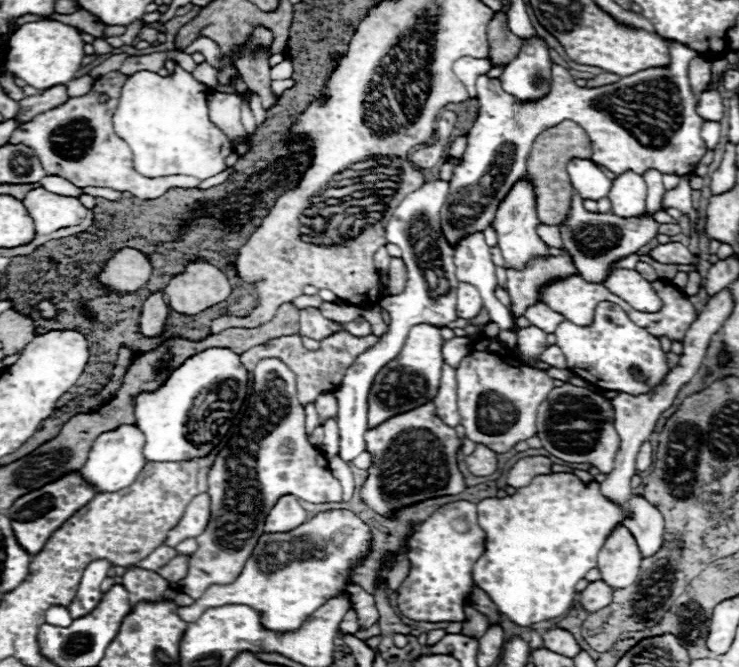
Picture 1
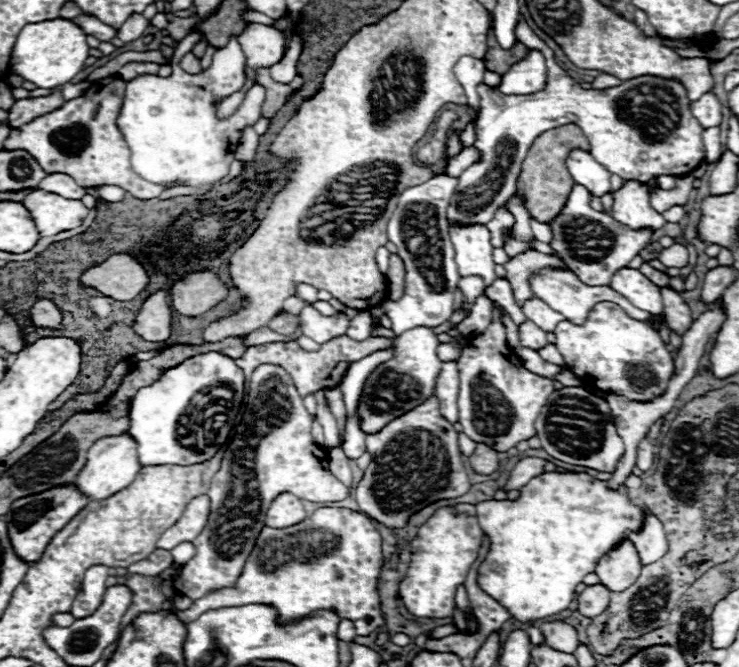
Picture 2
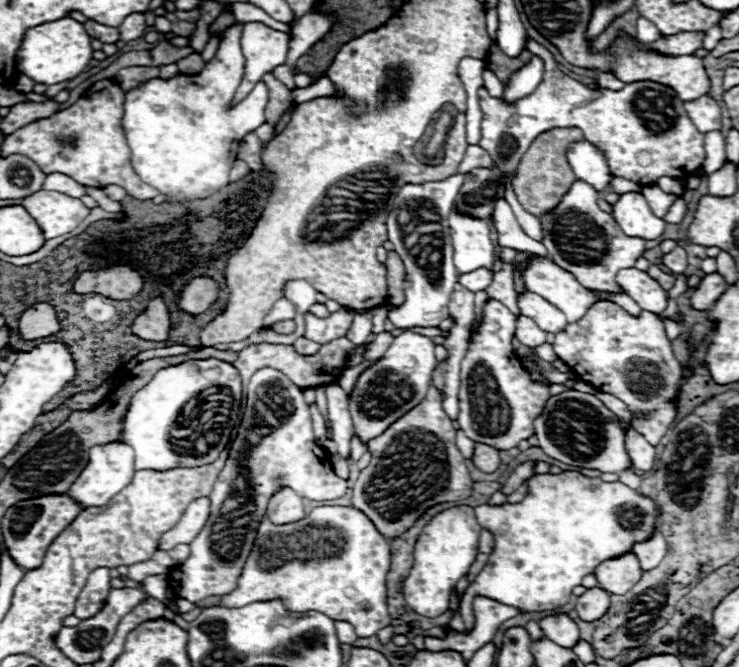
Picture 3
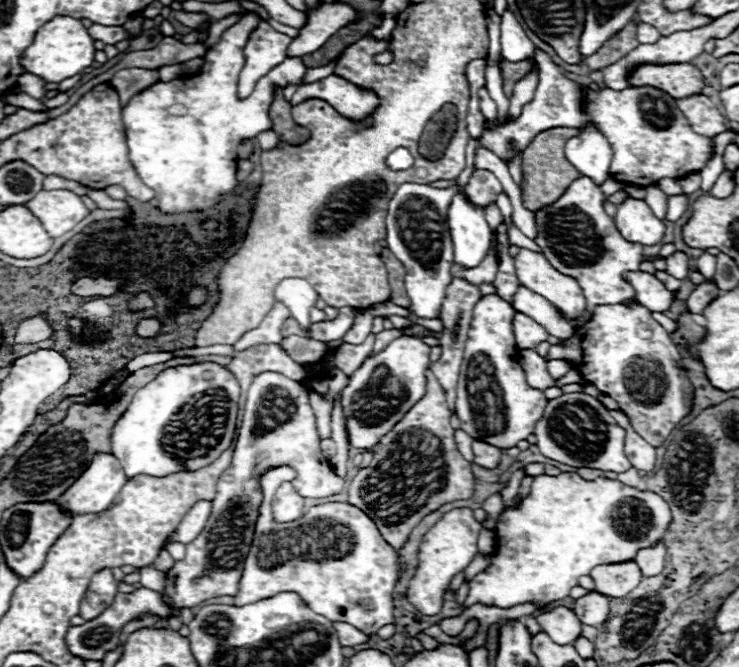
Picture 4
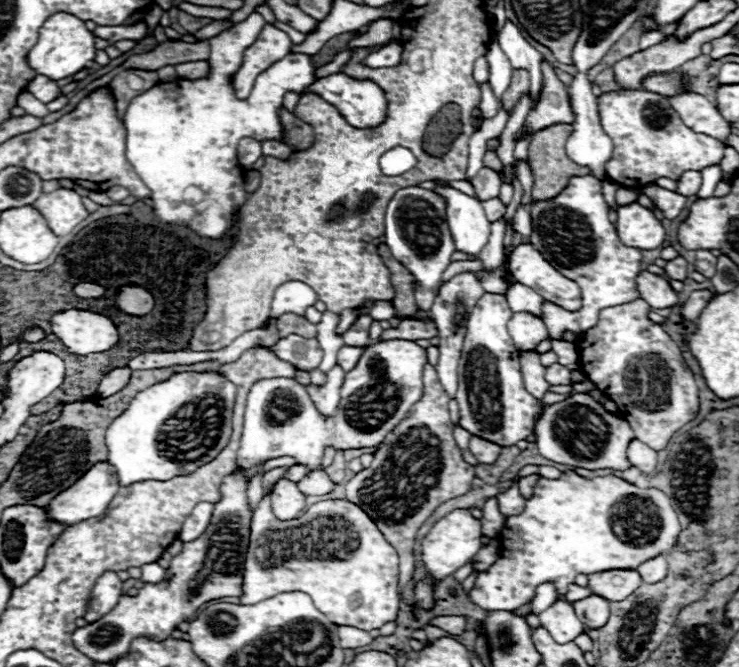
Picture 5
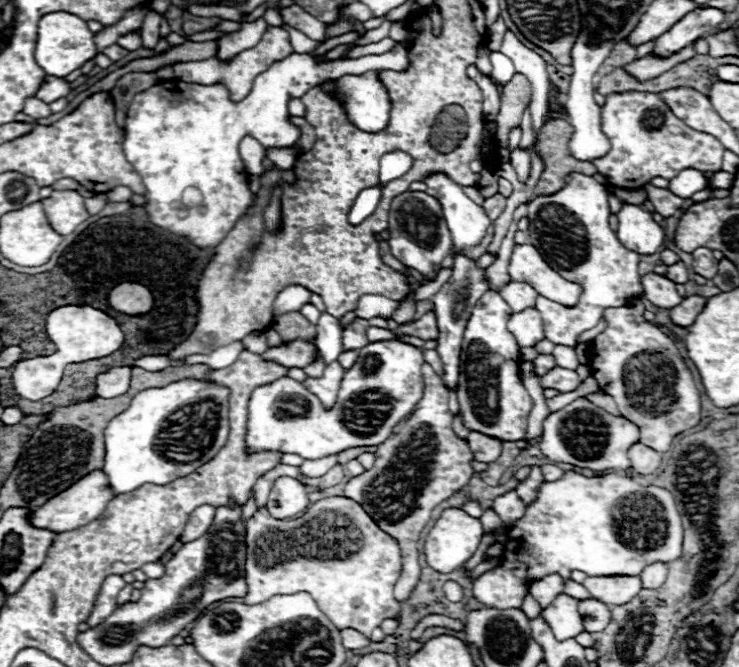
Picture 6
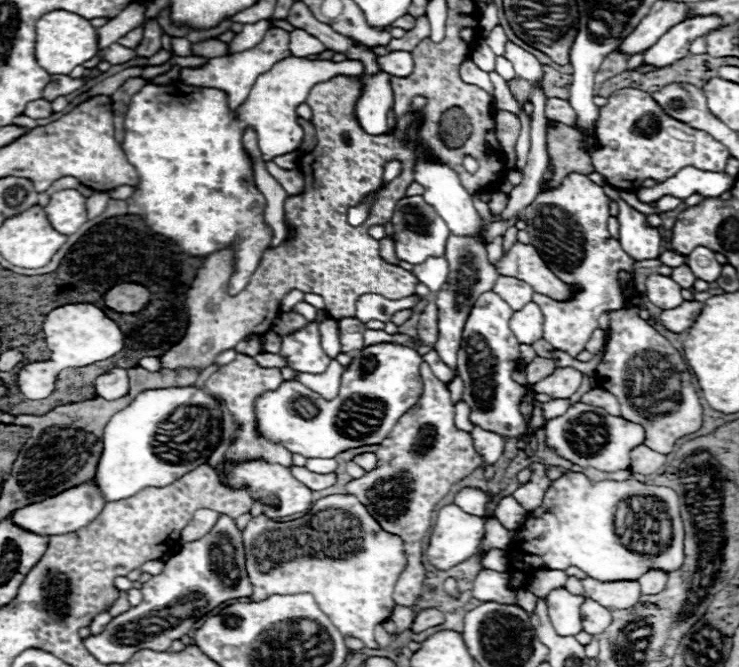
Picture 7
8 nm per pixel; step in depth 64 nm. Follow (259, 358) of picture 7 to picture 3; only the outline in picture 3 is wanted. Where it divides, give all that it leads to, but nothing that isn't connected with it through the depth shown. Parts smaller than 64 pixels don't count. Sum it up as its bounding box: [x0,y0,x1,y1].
[292,338,322,356]

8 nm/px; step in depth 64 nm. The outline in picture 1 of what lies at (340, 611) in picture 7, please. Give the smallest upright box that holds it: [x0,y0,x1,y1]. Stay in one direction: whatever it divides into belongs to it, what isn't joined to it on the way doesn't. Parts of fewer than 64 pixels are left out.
[178,510,378,630]

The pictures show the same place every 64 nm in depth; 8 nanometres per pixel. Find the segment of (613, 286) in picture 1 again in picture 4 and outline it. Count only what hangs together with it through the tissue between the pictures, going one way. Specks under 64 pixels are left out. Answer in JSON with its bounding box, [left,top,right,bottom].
[626,272,674,312]

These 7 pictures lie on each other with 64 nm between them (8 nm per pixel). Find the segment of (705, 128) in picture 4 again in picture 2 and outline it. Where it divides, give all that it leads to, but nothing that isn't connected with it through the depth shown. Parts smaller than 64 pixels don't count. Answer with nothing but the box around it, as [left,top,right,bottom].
[690,92,722,128]

